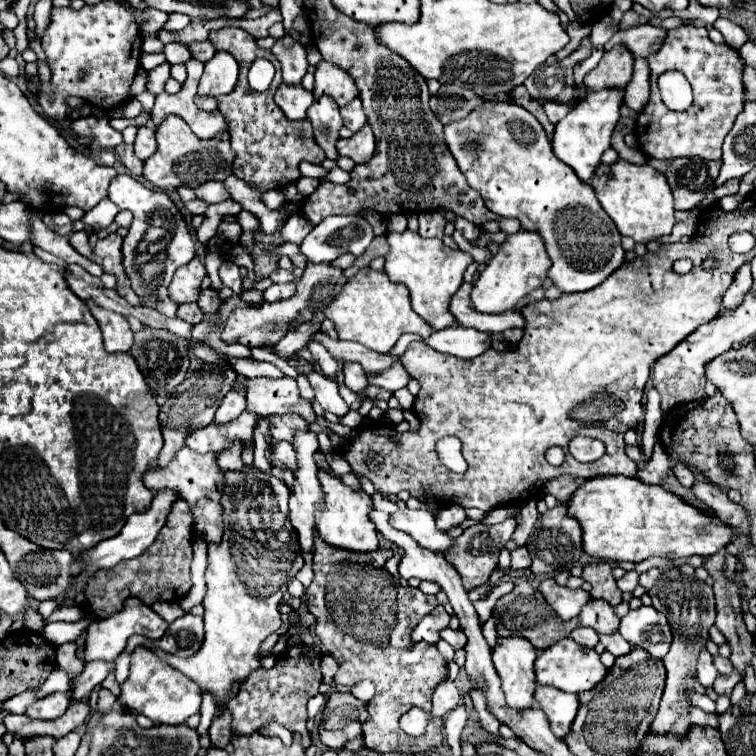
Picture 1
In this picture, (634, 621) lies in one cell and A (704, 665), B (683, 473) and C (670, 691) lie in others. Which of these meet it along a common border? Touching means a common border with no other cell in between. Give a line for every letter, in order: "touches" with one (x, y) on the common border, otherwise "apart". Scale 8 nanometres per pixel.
A: apart
B: apart
C: touches (669, 625)

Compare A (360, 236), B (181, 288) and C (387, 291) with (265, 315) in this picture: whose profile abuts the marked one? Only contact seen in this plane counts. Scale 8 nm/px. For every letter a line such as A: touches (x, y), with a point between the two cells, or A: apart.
A: touches (320, 261)
B: apart
C: touches (336, 297)

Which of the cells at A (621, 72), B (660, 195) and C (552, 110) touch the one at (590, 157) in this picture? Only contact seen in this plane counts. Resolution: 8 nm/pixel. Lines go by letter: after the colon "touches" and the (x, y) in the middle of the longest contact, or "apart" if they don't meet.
A: touches (606, 88)
B: touches (594, 172)
C: touches (564, 115)

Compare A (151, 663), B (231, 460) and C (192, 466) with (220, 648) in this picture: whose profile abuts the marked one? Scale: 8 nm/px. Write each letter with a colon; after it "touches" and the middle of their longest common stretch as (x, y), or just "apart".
A: touches (184, 674)
B: touches (234, 470)
C: touches (222, 512)

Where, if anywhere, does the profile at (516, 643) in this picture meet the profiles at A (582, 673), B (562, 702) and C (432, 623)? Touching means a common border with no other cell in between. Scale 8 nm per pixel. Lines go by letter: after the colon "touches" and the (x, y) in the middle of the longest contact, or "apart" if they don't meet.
A: touches (534, 669)
B: touches (534, 694)
C: apart

